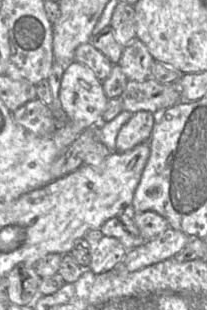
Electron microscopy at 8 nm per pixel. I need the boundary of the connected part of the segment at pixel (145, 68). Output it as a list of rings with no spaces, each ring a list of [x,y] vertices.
[[[135,38],[124,47],[119,63],[128,81],[144,81],[151,77],[154,61],[146,45]]]

